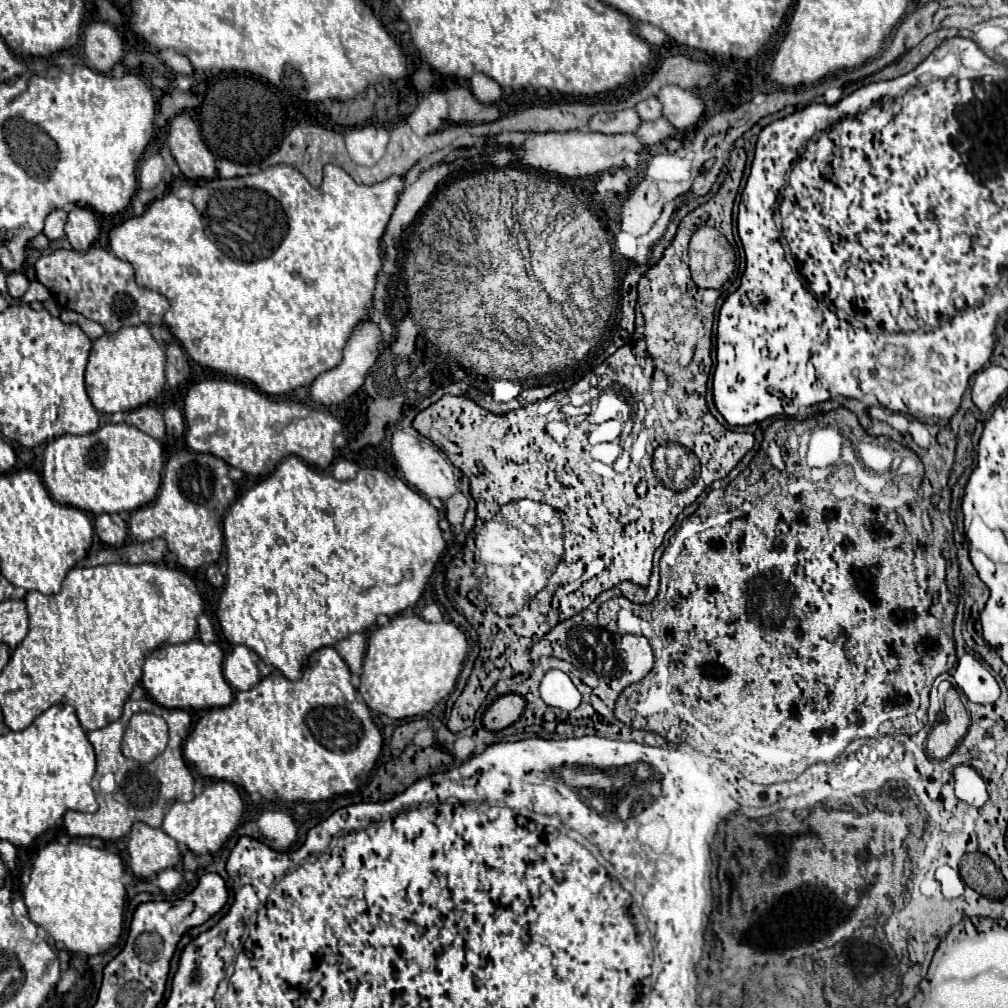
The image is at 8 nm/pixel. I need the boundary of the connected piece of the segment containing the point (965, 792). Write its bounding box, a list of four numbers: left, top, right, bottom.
[954,766,988,808]

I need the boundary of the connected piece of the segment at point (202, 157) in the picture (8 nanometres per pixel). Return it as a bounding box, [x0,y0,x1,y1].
[166,114,216,180]

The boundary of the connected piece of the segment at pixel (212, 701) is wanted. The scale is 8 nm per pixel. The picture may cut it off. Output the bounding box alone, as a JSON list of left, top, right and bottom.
[142,638,234,708]

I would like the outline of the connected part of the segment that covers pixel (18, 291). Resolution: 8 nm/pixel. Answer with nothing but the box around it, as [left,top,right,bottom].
[8,272,28,300]

